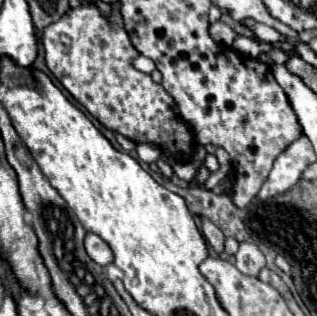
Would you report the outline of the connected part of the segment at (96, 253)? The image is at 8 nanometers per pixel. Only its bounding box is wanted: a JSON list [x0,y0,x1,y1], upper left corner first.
[84,233,114,267]

